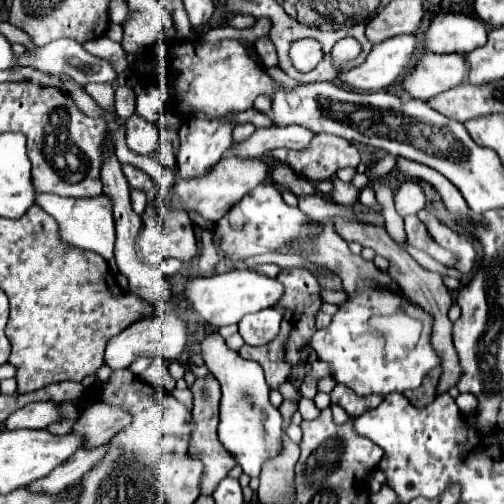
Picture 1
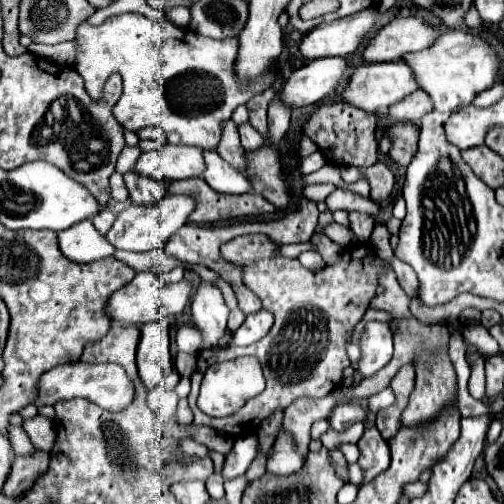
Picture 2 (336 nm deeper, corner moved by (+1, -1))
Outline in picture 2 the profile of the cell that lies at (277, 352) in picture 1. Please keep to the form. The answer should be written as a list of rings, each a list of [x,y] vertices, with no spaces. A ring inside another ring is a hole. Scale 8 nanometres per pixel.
[[[265,234],[233,238],[225,242],[221,248],[225,248],[225,258],[241,268],[243,284],[255,296],[259,296],[259,300],[263,302],[263,310],[275,316],[271,332],[257,344],[245,348],[231,344],[227,348],[203,350],[197,356],[197,370],[191,376],[191,394],[189,394],[189,406],[195,414],[195,424],[209,426],[227,436],[237,438],[251,432],[253,428],[259,428],[259,424],[265,418],[269,418],[275,410],[285,410],[295,398],[299,396],[321,398],[341,384],[341,372],[351,364],[345,352],[343,336],[361,320],[361,316],[369,308],[369,302],[375,296],[377,276],[389,264],[381,260],[371,246],[361,242],[349,244],[335,266],[317,272],[309,272],[307,268],[301,266],[299,260],[277,254],[281,244],[269,240],[269,236]],[[239,356],[255,356],[259,360],[267,380],[267,388],[259,396],[245,402],[245,406],[241,406],[235,414],[227,418],[211,418],[203,414],[195,406],[203,372],[213,362],[233,360]]]

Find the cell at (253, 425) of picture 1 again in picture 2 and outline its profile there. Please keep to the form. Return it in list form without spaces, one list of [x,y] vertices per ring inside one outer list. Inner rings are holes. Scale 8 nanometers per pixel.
[[[199,282],[191,304],[193,324],[203,338],[203,348],[215,348],[227,330],[229,308],[221,292],[209,282]]]

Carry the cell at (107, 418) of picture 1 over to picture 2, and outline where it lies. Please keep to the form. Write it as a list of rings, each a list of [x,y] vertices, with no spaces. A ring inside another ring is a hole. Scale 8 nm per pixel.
[[[35,450],[27,456],[15,456],[13,468],[9,472],[9,480],[5,482],[3,494],[15,496],[27,492],[45,472],[49,470],[49,454]]]

